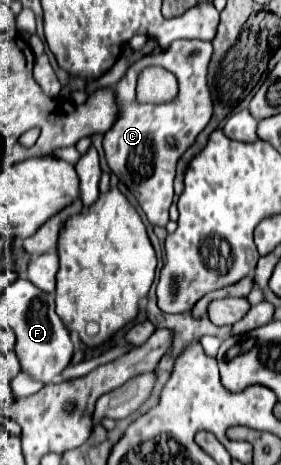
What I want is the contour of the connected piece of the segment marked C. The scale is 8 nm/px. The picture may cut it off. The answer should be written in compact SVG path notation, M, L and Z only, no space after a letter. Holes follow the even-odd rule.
M177 40L159 54L151 54L137 60L115 86L115 102L119 108L119 116L103 136L105 160L109 168L119 176L119 180L135 194L139 206L143 208L147 220L153 226L165 226L169 222L169 206L173 202L173 178L177 160L195 142L197 134L207 126L213 114L213 104L207 86L209 58L211 42ZM147 66L161 66L175 74L179 86L175 100L167 104L137 102L135 96L137 72L141 72Z

